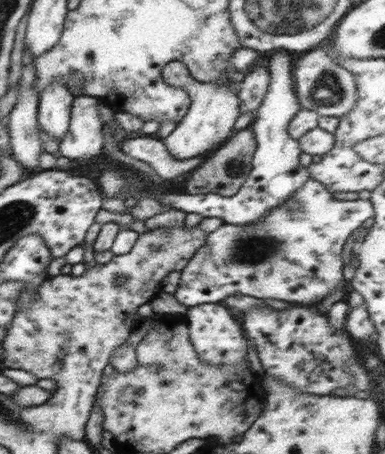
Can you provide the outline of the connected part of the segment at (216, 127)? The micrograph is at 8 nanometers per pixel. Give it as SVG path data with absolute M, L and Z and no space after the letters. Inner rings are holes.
M170 61L162 67L162 78L170 86L184 88L190 96L190 107L180 123L162 139L170 155L178 162L190 157L203 156L218 149L234 133L234 124L240 114L239 89L233 83L200 83L196 81L182 61Z

